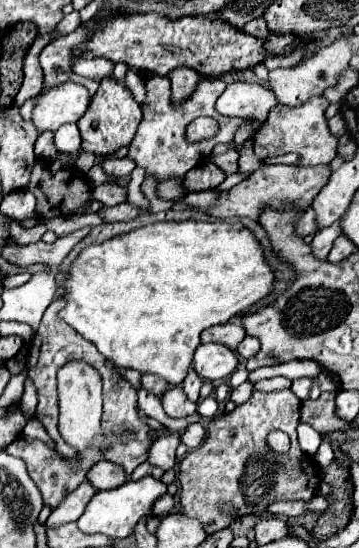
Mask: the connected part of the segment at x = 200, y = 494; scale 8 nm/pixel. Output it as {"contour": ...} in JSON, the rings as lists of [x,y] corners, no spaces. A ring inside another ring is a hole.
{"contour":[[[291,390],[279,392],[255,392],[247,402],[239,404],[231,414],[219,414],[207,424],[205,440],[199,448],[187,452],[179,464],[179,486],[181,486],[181,512],[199,518],[207,532],[219,532],[229,528],[231,522],[245,516],[265,516],[267,502],[279,500],[301,500],[309,502],[315,498],[319,488],[319,466],[303,454],[297,446],[297,438],[291,438],[289,452],[275,452],[267,444],[267,434],[273,430],[287,432],[299,424],[301,400]],[[233,504],[237,516],[223,514],[223,506]]]}

